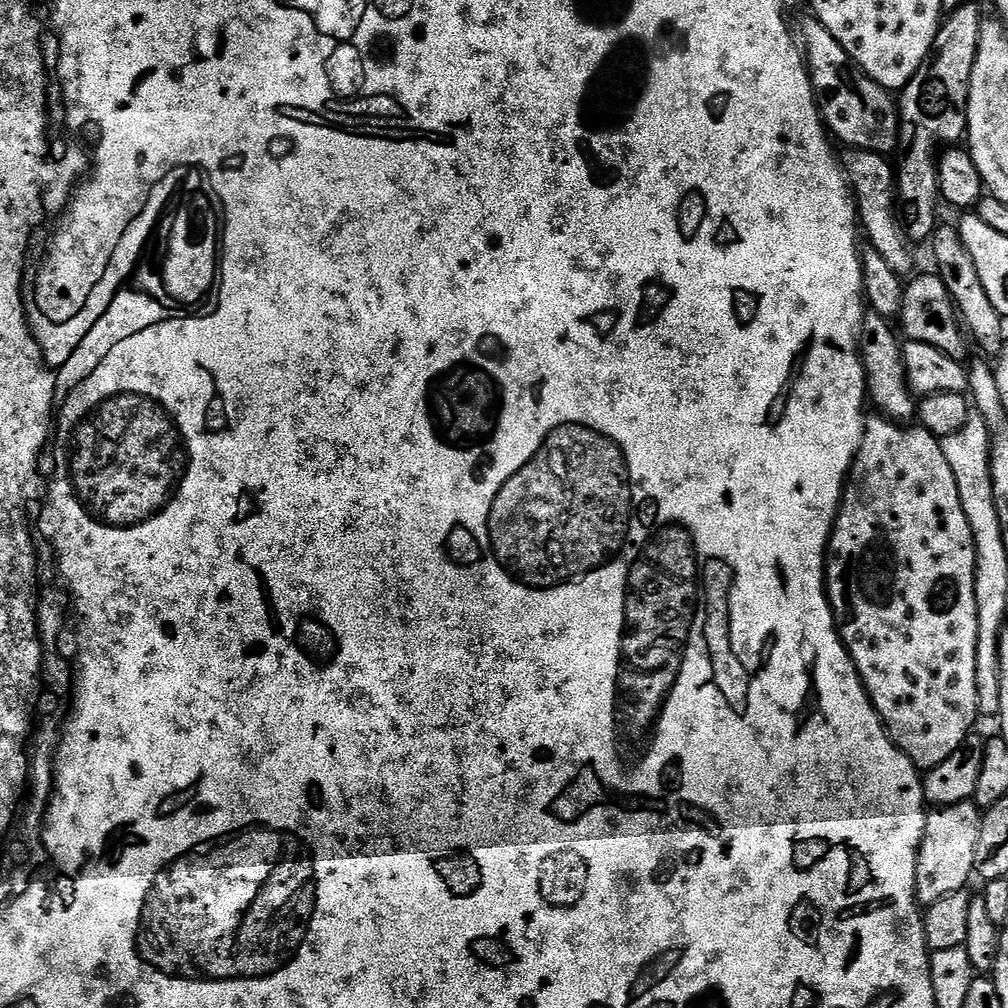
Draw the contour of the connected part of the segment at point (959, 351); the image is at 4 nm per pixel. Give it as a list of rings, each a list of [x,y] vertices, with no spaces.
[[[917,275],[907,281],[902,298],[902,310],[898,317],[899,331],[908,340],[926,342],[926,346],[934,346],[950,358],[961,362],[967,361],[969,341],[962,327],[960,313],[956,311],[956,303],[950,298],[950,290],[946,290],[946,282],[942,282],[940,275],[931,275]]]

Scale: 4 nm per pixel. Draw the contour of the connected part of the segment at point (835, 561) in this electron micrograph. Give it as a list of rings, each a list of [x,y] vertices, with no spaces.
[[[872,414],[872,415],[869,415],[869,416],[868,416],[868,417],[867,417],[867,419],[865,419],[865,421],[864,421],[864,437],[863,437],[863,438],[862,438],[862,446],[861,446],[861,447],[860,447],[860,449],[859,449],[859,450],[858,450],[858,454],[857,454],[857,455],[856,455],[856,459],[855,459],[855,460],[853,460],[853,462],[852,462],[852,470],[851,470],[851,472],[849,472],[849,474],[848,474],[848,479],[847,479],[847,481],[846,481],[846,483],[845,483],[845,485],[844,485],[844,494],[843,494],[843,497],[842,497],[842,499],[841,499],[841,501],[840,501],[840,510],[839,510],[839,513],[838,513],[838,515],[837,515],[837,518],[836,518],[836,522],[835,522],[835,525],[834,525],[834,527],[833,527],[833,529],[832,529],[832,538],[831,538],[831,540],[829,540],[829,541],[828,541],[828,554],[827,554],[827,557],[826,557],[826,591],[827,591],[827,594],[828,594],[828,600],[829,600],[829,602],[830,602],[830,603],[832,603],[832,612],[833,612],[833,613],[834,613],[834,615],[835,615],[835,616],[836,616],[836,623],[837,623],[837,625],[838,625],[838,627],[839,627],[839,629],[840,629],[840,636],[841,636],[841,638],[843,638],[843,639],[844,639],[844,645],[845,645],[845,646],[847,646],[847,648],[848,648],[848,652],[849,652],[849,653],[850,653],[850,655],[852,655],[852,661],[853,661],[853,662],[854,662],[854,666],[855,666],[855,667],[856,667],[856,669],[857,669],[857,670],[858,670],[858,674],[859,674],[859,675],[860,675],[860,677],[861,677],[861,678],[862,678],[862,682],[863,682],[863,683],[864,683],[864,689],[866,689],[866,691],[867,691],[867,692],[868,692],[868,697],[869,697],[869,698],[870,698],[870,702],[871,702],[871,703],[872,703],[872,705],[873,705],[873,706],[874,706],[874,710],[875,710],[875,711],[876,711],[876,712],[877,712],[877,713],[878,713],[878,715],[879,715],[879,716],[880,716],[880,721],[881,721],[881,722],[883,722],[883,724],[884,724],[884,727],[885,727],[885,728],[887,728],[887,729],[888,729],[888,736],[889,736],[889,737],[890,737],[890,739],[892,739],[892,740],[893,740],[893,741],[894,741],[894,742],[895,742],[895,744],[896,744],[896,745],[898,745],[898,747],[900,747],[900,748],[901,748],[901,749],[902,749],[902,750],[903,750],[903,751],[904,751],[904,752],[905,752],[905,754],[906,754],[906,755],[908,755],[908,756],[909,756],[909,757],[910,757],[910,758],[911,758],[911,760],[912,760],[912,762],[913,762],[913,764],[915,764],[915,765],[916,765],[916,767],[917,767],[917,769],[920,769],[920,770],[927,770],[927,769],[929,769],[929,768],[933,768],[933,767],[934,767],[934,766],[938,766],[938,765],[939,765],[939,764],[941,764],[941,763],[942,763],[942,762],[946,762],[946,758],[950,758],[950,754],[954,754],[954,750],[958,750],[958,746],[962,746],[962,742],[963,742],[963,741],[964,741],[964,740],[965,740],[965,738],[966,738],[966,737],[967,737],[967,736],[968,736],[968,735],[970,735],[970,733],[971,733],[971,732],[972,732],[972,731],[973,731],[973,729],[975,729],[975,728],[972,728],[972,727],[974,727],[974,726],[975,726],[975,724],[976,724],[976,720],[977,720],[977,721],[978,721],[978,713],[979,713],[979,710],[980,710],[980,707],[979,707],[979,706],[978,706],[978,686],[977,686],[977,685],[976,685],[976,647],[977,647],[977,646],[978,646],[978,602],[977,602],[977,601],[976,601],[976,543],[975,543],[975,542],[974,542],[974,534],[973,534],[973,533],[972,533],[972,531],[971,531],[971,530],[970,530],[970,522],[969,522],[969,521],[968,521],[968,519],[967,519],[967,518],[966,518],[966,514],[965,514],[965,513],[964,513],[964,511],[963,511],[963,510],[962,510],[962,498],[958,498],[958,482],[954,482],[954,470],[950,470],[950,462],[946,462],[946,454],[942,454],[942,446],[941,446],[941,445],[940,445],[940,440],[939,440],[939,439],[938,439],[938,437],[937,437],[937,436],[935,436],[935,434],[933,434],[933,432],[927,432],[927,430],[926,430],[926,429],[925,429],[925,428],[924,428],[924,427],[922,427],[922,426],[915,426],[915,427],[916,427],[916,428],[908,428],[908,427],[912,427],[912,426],[905,426],[905,425],[904,425],[904,424],[903,424],[903,423],[900,423],[900,422],[897,422],[897,421],[895,421],[895,420],[890,420],[890,419],[887,419],[887,418],[885,418],[885,417],[883,417],[883,416],[881,416],[881,415],[879,415],[879,414]]]

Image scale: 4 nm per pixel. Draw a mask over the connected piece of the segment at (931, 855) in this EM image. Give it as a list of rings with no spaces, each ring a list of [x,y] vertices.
[[[964,800],[960,804],[936,806],[928,812],[926,830],[916,859],[916,898],[921,905],[933,904],[947,896],[953,896],[955,892],[965,891],[969,887],[968,879],[973,879],[976,871],[976,846],[981,819],[982,810],[972,800]]]

